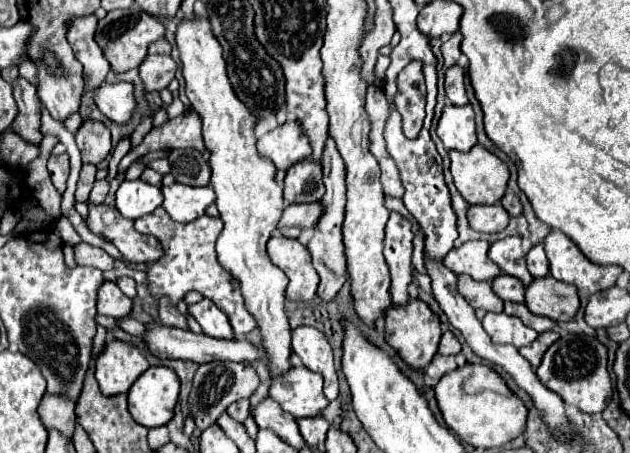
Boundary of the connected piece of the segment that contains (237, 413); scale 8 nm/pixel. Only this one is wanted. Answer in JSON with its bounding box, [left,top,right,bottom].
[227,400,249,422]

